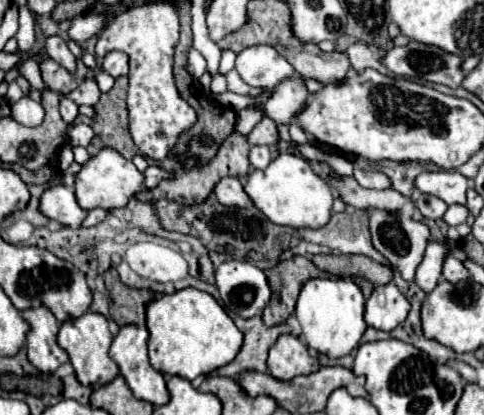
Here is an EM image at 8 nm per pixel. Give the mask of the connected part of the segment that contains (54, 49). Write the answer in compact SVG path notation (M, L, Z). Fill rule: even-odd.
M59 35L47 37L47 39L45 39L45 51L47 51L47 55L49 55L53 61L61 63L67 71L71 71L71 73L75 71L75 57L73 57L73 53L69 51L65 39L61 39Z

